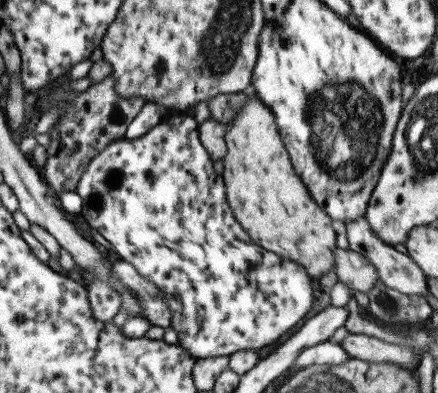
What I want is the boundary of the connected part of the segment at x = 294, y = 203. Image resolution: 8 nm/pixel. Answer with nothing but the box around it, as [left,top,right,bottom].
[221,90,338,281]

